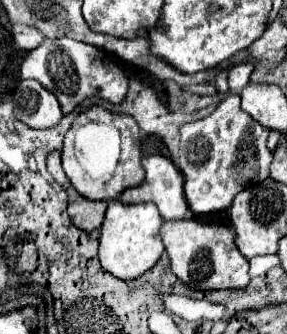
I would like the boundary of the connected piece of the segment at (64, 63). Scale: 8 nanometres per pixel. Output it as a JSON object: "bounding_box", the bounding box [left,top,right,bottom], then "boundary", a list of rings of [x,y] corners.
{"bounding_box":[22,39,128,113],"boundary":[[[46,39],[42,47],[36,47],[28,53],[22,63],[22,79],[34,79],[44,89],[56,95],[62,105],[62,113],[72,113],[86,97],[100,97],[114,105],[122,103],[128,91],[128,71],[124,71],[110,55],[94,45],[80,43],[74,39]]]}

